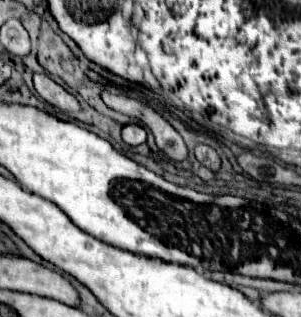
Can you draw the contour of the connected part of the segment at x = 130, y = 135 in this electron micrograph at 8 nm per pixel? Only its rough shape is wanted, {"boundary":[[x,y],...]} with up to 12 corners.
{"boundary":[[141,125],[123,127],[123,141],[127,145],[141,145],[147,133]]}

